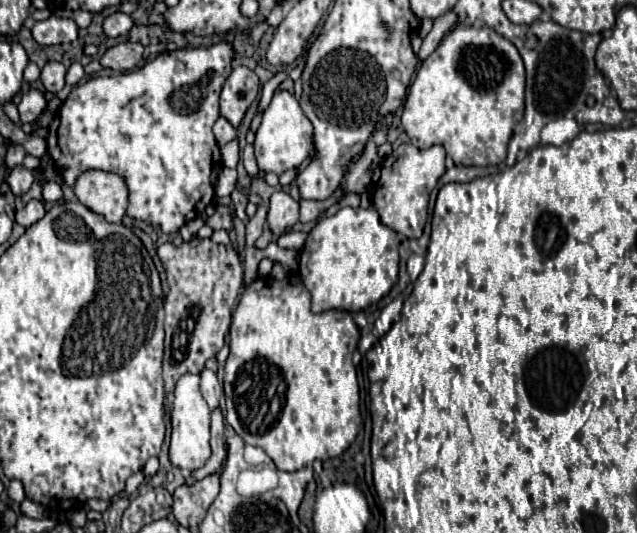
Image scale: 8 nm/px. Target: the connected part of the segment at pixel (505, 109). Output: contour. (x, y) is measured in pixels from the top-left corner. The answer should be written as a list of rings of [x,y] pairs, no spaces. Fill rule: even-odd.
[[[454,27],[438,45],[438,49],[422,61],[420,69],[416,71],[416,77],[414,81],[410,83],[408,87],[408,95],[406,95],[406,101],[404,101],[404,109],[402,109],[402,125],[412,141],[412,145],[416,145],[418,149],[428,149],[432,145],[444,145],[446,149],[446,155],[450,155],[454,159],[456,165],[500,165],[506,161],[506,147],[508,147],[508,141],[510,141],[510,135],[512,135],[512,129],[514,125],[522,119],[524,115],[524,63],[522,63],[522,57],[518,53],[518,49],[506,41],[504,37],[500,37],[494,29],[490,27],[482,27],[482,29],[474,29],[474,27]]]

